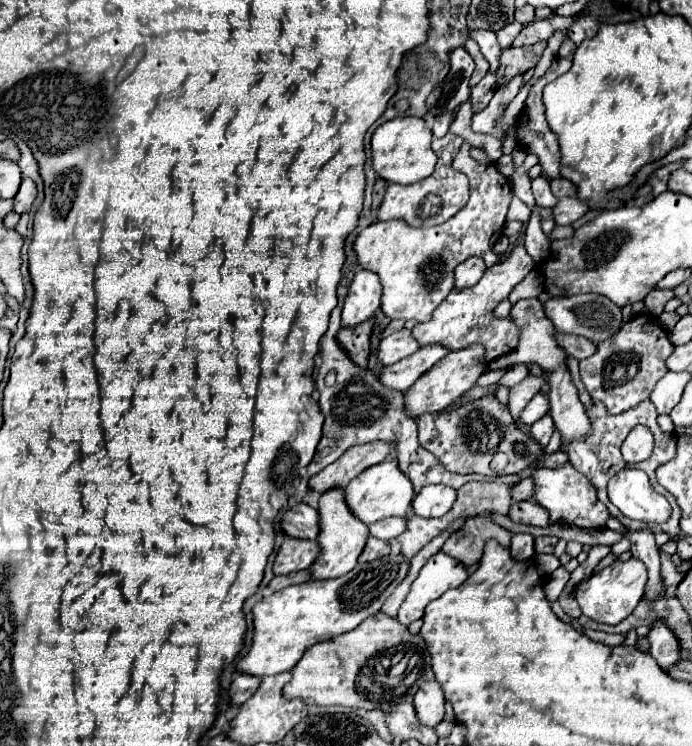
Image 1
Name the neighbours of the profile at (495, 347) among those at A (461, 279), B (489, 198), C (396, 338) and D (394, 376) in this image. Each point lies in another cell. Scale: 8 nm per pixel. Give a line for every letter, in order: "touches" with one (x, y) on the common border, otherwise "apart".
A: touches (471, 285)
B: touches (436, 307)
C: touches (414, 339)
D: touches (435, 343)

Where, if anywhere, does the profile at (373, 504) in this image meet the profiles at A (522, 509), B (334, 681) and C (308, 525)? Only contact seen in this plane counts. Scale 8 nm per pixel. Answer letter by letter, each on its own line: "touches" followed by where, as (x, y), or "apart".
A: apart
B: apart
C: apart

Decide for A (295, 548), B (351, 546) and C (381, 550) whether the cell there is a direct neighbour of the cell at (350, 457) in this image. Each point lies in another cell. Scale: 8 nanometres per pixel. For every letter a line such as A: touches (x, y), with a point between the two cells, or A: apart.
A: apart
B: touches (332, 488)
C: apart

